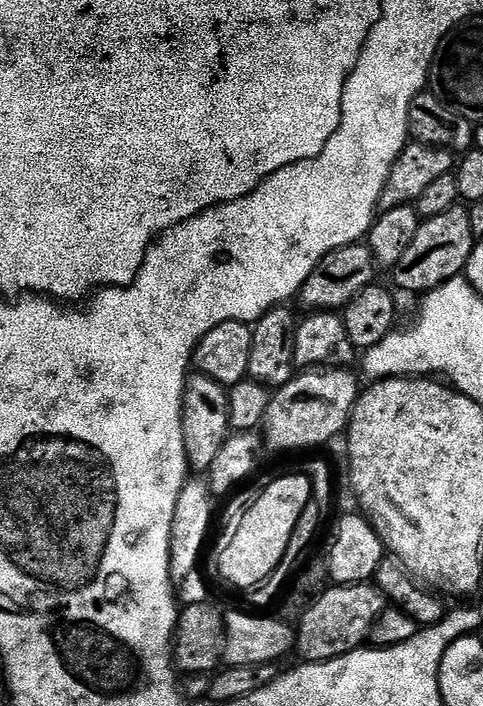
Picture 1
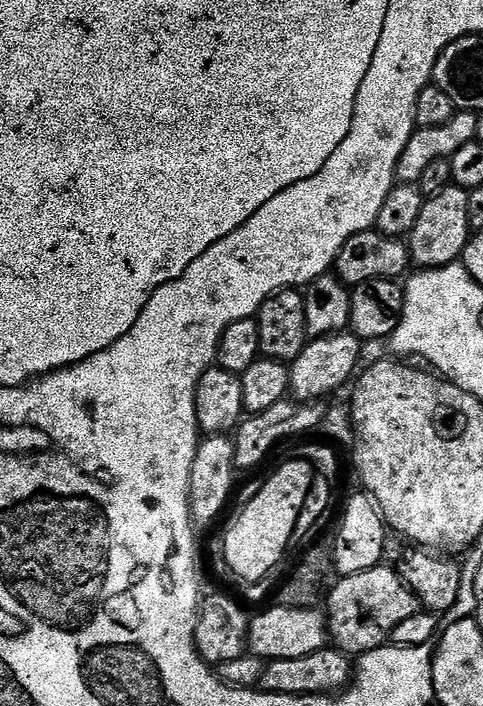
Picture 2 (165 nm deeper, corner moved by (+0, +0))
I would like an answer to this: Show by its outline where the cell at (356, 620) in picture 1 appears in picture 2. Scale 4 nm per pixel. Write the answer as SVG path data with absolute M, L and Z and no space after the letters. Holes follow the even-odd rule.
M381 566L337 579L326 601L326 627L331 643L339 651L359 658L375 648L385 647L392 639L392 632L417 610L417 598L404 585L399 571Z

